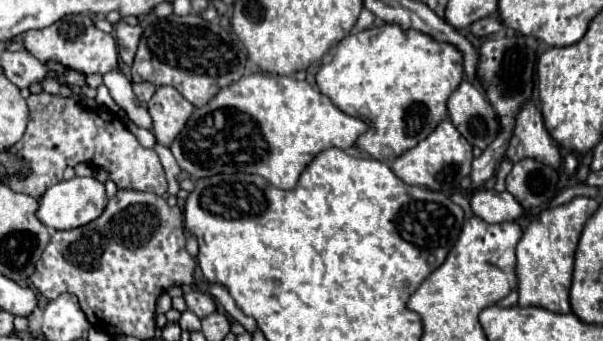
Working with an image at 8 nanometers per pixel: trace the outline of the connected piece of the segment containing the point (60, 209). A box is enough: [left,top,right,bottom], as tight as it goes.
[37,177,107,229]

